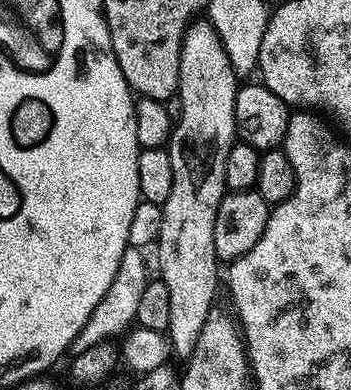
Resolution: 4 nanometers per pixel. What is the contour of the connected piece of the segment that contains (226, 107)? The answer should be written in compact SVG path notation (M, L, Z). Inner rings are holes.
M198 18L187 29L182 40L180 52L180 118L172 124L168 151L172 158L172 194L162 204L164 222L160 222L160 234L156 251L158 251L157 275L168 286L170 294L170 327L168 339L170 350L175 357L189 358L200 342L200 332L204 330L204 322L208 314L216 307L214 295L220 288L220 261L214 245L216 230L216 210L228 189L224 178L224 162L228 162L228 150L236 143L236 94L240 87L240 78L232 70L228 62L228 54L224 54L224 46L211 26L209 19Z

